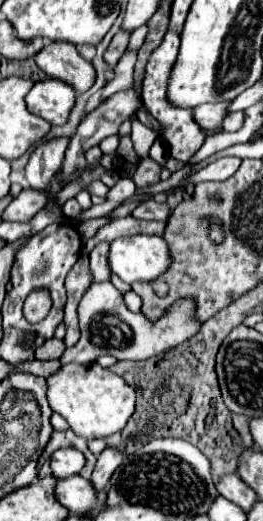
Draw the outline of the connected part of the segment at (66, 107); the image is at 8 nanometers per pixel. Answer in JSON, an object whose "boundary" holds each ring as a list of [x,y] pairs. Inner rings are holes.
{"boundary":[[[47,78],[31,88],[31,92],[25,96],[25,102],[35,116],[53,126],[61,126],[67,122],[75,106],[75,90],[61,80]]]}

